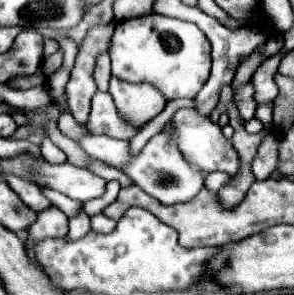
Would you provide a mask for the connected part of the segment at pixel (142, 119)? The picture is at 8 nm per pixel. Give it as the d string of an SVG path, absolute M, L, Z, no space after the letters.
M116 76L110 78L110 94L116 102L118 112L130 120L134 126L144 126L166 106L164 94L152 84L132 84Z

